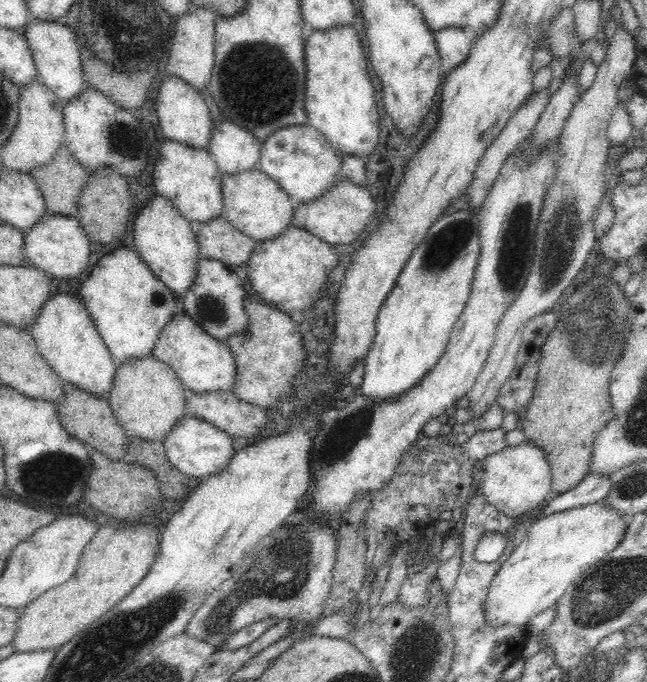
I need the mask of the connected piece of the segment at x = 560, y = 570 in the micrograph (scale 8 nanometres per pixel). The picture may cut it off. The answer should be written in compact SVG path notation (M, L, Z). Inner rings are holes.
M600 501L536 519L520 532L512 554L502 562L488 584L482 606L486 625L494 628L514 625L524 629L537 614L553 608L570 584L618 546L628 519L605 508Z

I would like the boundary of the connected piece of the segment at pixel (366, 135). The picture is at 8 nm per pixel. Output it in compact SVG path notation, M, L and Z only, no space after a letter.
M338 26L325 31L315 30L306 39L304 47L307 79L305 86L305 113L307 123L319 130L340 155L370 158L380 136L379 116L374 101L374 86L368 73L368 62L353 26Z

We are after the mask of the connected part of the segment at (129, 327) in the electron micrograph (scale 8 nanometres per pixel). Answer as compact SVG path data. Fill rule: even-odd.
M124 246L98 260L86 281L80 285L79 298L82 298L117 366L124 364L124 361L153 355L160 331L176 314L173 292L155 277L135 250Z

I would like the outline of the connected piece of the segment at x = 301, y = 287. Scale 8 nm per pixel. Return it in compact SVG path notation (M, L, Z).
M290 225L280 236L272 240L257 241L255 249L246 263L248 266L247 275L252 288L256 290L262 301L288 314L295 310L304 314L313 308L318 299L322 299L321 292L324 291L328 274L338 266L338 256L338 250L328 243L303 228Z

